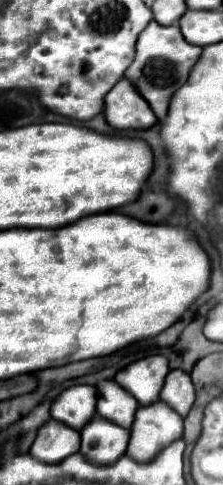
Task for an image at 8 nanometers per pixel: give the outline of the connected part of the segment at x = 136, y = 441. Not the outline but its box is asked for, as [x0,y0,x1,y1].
[127,401,183,463]

